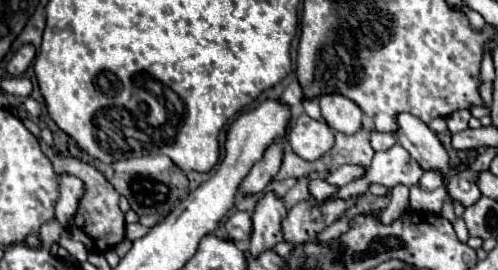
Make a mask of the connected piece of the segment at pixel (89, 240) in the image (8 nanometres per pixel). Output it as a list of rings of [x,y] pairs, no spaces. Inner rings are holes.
[[[39,140],[39,144],[41,144],[43,152],[49,156],[49,160],[51,160],[57,174],[69,172],[69,174],[81,178],[85,182],[85,186],[87,186],[87,192],[81,198],[77,214],[75,214],[73,224],[69,228],[73,238],[83,242],[89,248],[89,252],[95,252],[95,254],[105,254],[107,250],[117,246],[125,238],[125,218],[123,218],[123,212],[119,210],[119,194],[115,192],[115,188],[93,166],[89,166],[89,164],[77,160],[77,158],[63,158],[55,148],[45,146],[43,140]]]

